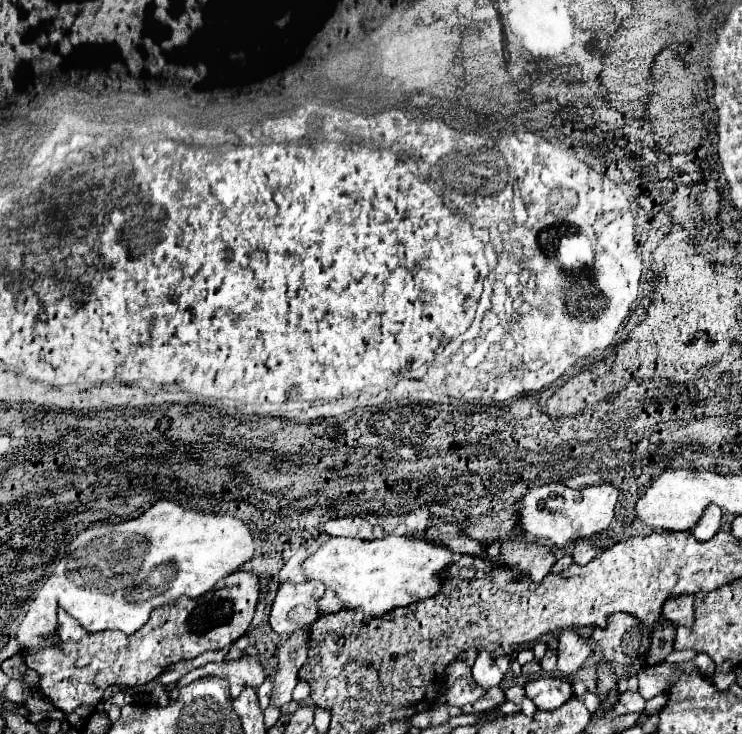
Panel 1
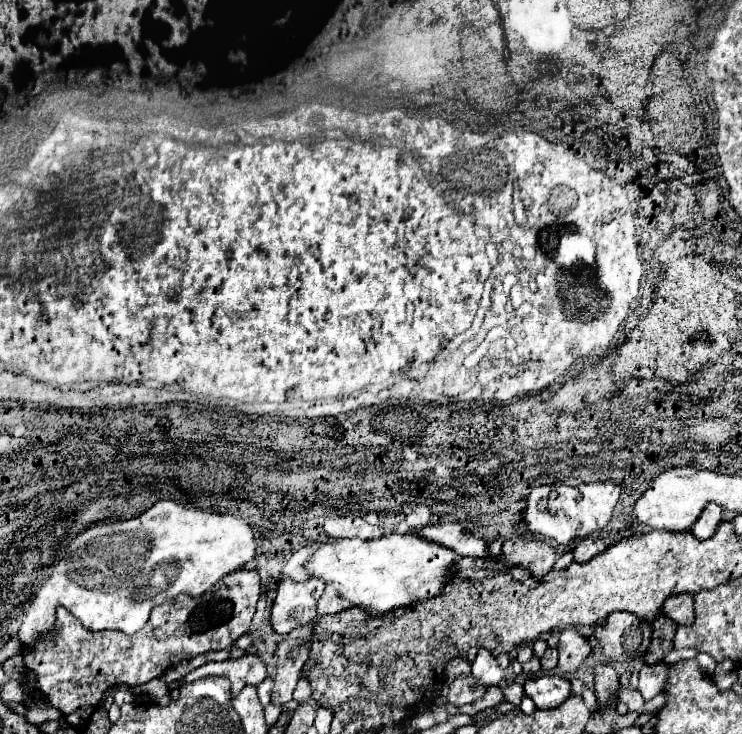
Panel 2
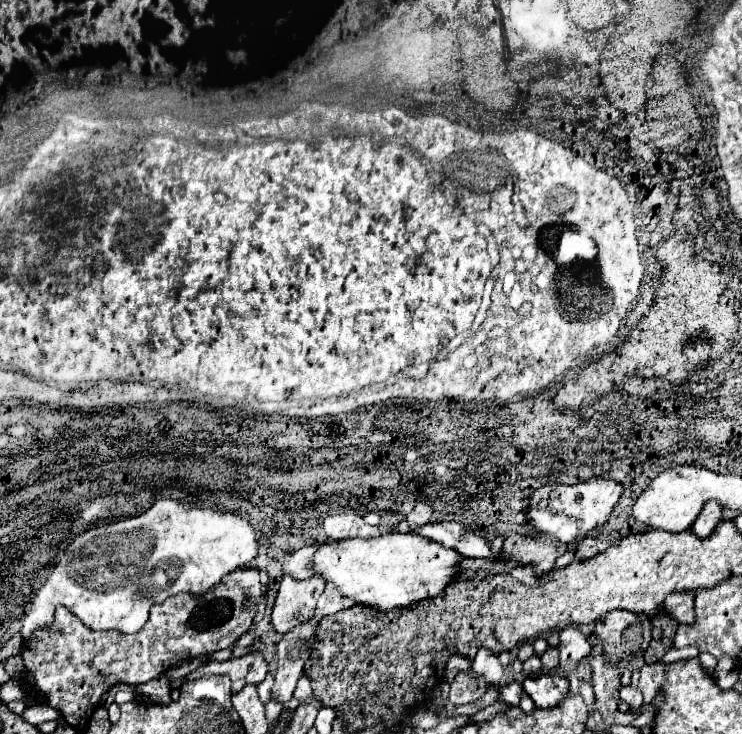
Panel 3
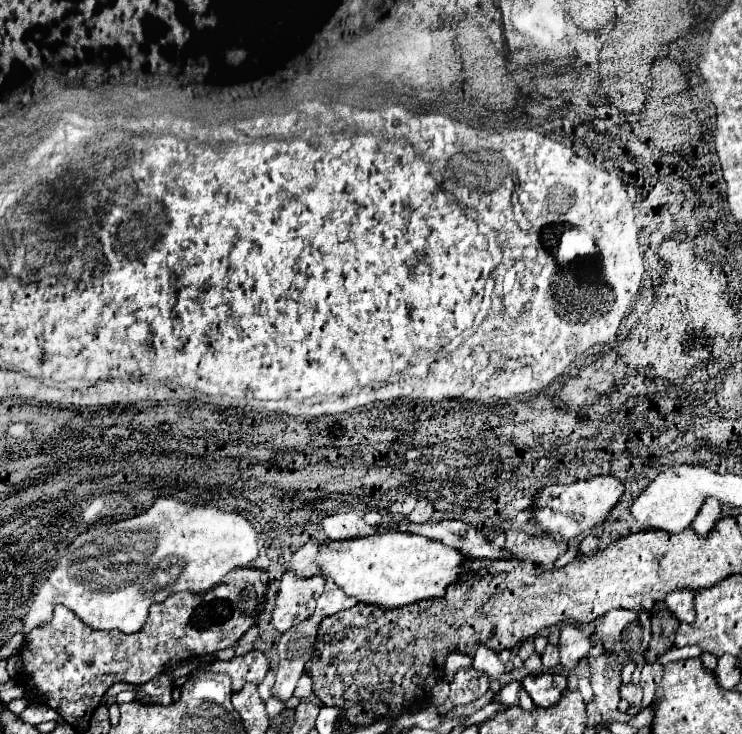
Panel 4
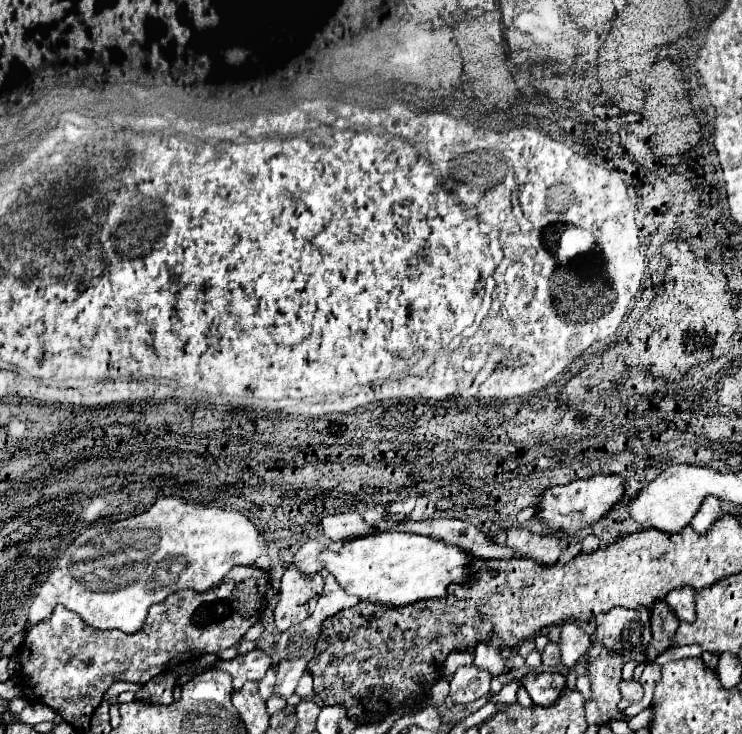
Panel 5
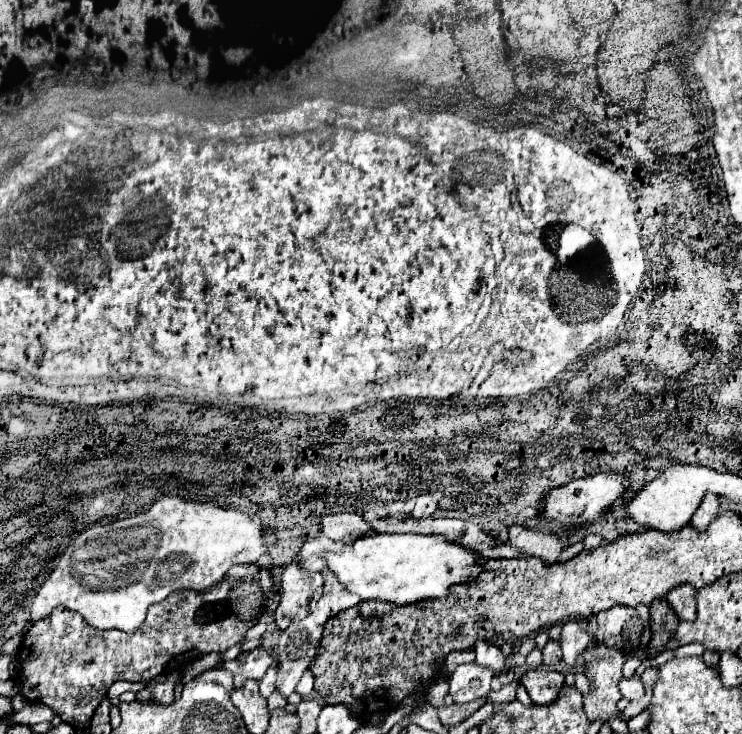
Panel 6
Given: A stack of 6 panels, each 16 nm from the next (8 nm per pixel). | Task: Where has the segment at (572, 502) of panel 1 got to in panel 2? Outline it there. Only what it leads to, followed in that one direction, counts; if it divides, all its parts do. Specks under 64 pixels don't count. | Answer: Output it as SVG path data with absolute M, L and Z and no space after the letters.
M594 482L578 488L564 484L544 484L532 488L524 498L522 508L522 524L526 528L524 536L528 536L528 540L550 540L558 548L566 548L574 542L574 538L588 538L610 524L620 492L622 490L612 482Z

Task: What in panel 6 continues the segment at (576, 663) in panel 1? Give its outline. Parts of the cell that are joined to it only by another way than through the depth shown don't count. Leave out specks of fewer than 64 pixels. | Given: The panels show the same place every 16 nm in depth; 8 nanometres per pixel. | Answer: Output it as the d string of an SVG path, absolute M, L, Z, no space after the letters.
M574 620L566 622L562 626L562 636L560 636L562 662L572 666L578 660L578 656L582 656L590 648L590 642L592 640L580 622L574 622Z

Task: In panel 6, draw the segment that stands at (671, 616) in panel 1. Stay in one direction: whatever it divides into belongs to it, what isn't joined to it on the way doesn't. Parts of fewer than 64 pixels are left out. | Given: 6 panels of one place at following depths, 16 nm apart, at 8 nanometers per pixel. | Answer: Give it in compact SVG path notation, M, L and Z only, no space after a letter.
M684 584L684 586L668 592L666 600L668 600L670 608L674 608L674 612L680 620L692 622L692 620L696 620L696 600L694 600L694 596L696 596L696 590L692 586Z

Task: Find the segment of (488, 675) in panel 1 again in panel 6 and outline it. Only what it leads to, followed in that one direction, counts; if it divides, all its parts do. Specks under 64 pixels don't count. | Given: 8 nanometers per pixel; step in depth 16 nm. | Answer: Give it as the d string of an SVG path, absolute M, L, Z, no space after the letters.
M476 640L476 664L482 664L484 668L492 668L494 676L498 676L502 670L504 670L504 656L502 656L502 650L496 648L496 646L490 646L488 642L484 640Z

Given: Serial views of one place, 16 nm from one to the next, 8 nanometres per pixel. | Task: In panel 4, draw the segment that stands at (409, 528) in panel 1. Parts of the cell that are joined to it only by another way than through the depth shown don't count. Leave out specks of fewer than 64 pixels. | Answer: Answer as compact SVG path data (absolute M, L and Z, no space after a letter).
M418 500L416 508L408 514L406 520L408 520L410 524L424 524L424 522L430 520L432 512L434 512L434 508L432 508L432 504L430 504L428 500Z

